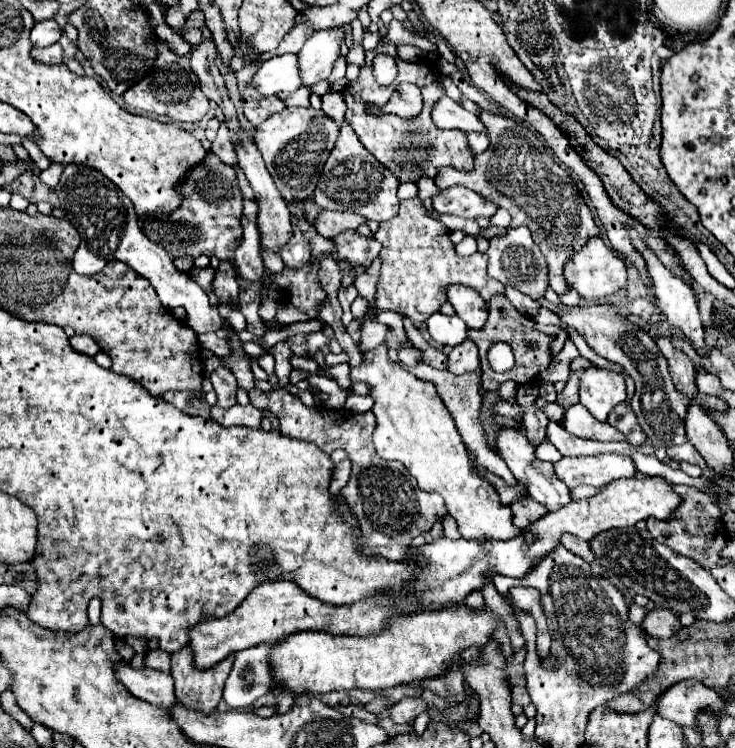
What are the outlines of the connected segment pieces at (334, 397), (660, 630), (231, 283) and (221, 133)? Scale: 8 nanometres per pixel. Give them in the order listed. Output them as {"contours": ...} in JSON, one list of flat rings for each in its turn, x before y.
{"contours":[[[309,372,305,380,307,380,311,386,315,386,315,388,319,388,321,392,327,394,327,400,323,402,325,408,343,408,343,406,345,406,345,400,347,400,349,394,351,394,351,390,341,388,333,378,327,378,325,374]],[[649,610,641,626,653,638,671,638,677,630,683,628,679,616,675,616,671,610]],[[223,260,223,262,217,266,213,290,215,290,215,294,221,298,223,304,225,304,229,298,235,298,235,300,237,300,237,296,239,296,239,286,237,286,235,268,233,268,233,262,231,262,231,260]],[[227,122,220,124,216,138,211,145,211,151,219,156,221,160,234,167,237,163,235,149,230,141]]]}

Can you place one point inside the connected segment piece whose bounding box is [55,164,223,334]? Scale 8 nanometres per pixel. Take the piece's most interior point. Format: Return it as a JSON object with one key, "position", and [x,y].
{"position":[106,221]}

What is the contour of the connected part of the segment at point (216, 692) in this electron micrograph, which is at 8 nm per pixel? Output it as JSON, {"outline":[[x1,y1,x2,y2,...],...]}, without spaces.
{"outline":[[189,646,181,648,177,654,171,654,171,676,175,678,175,696,185,708,193,708,201,714,215,712,221,702,221,690,229,670,233,668,235,654,229,654,225,662,209,670,195,670,191,664]]}

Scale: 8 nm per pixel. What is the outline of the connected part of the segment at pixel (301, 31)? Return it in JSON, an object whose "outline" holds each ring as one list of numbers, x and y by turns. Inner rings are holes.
{"outline":[[309,24,295,26,295,28,293,28,285,38,283,38,283,42,279,44,277,54,285,54,285,52,293,52,293,54,297,54,297,52,301,50,303,42,305,42,311,34,313,34,313,30,311,30]]}

